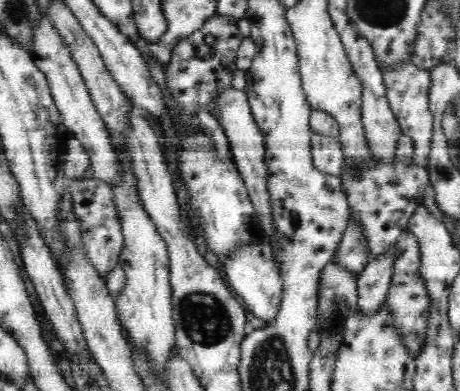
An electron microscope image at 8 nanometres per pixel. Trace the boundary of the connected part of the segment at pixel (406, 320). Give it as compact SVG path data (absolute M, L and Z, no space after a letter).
M405 230L396 240L395 245L399 250L396 254L396 262L393 264L392 286L389 288L384 304L395 314L395 327L403 333L404 343L411 349L413 359L416 360L425 340L431 301L425 288L424 278L419 272L420 248L417 237Z

